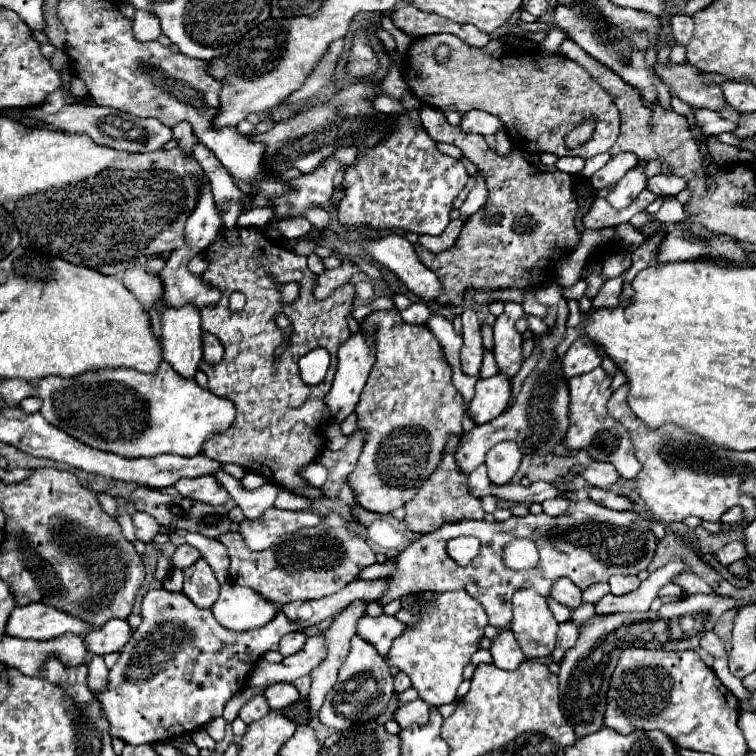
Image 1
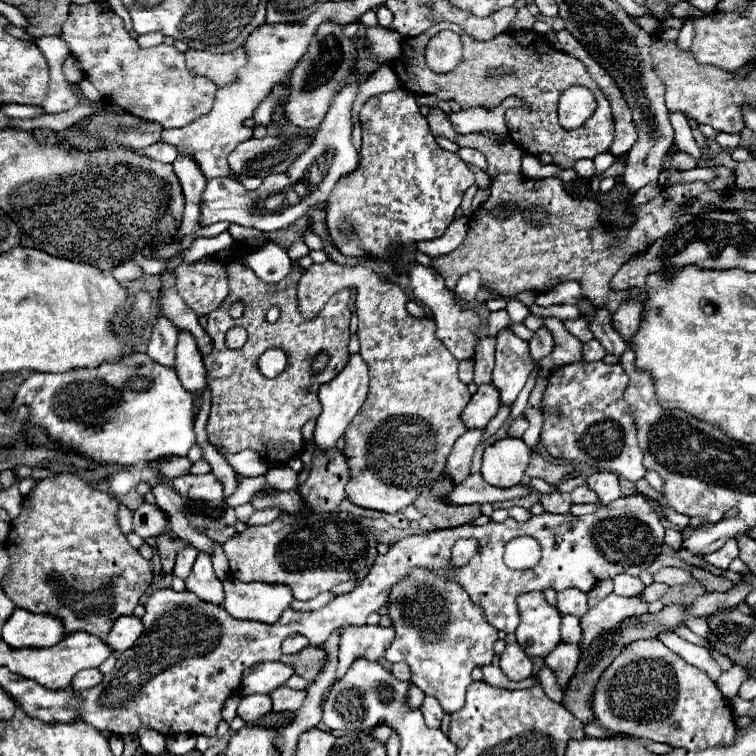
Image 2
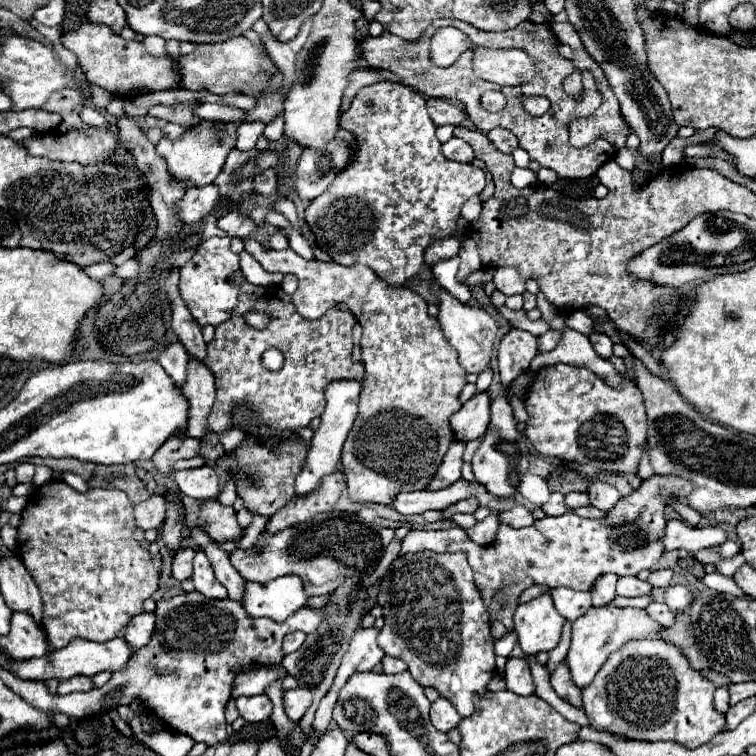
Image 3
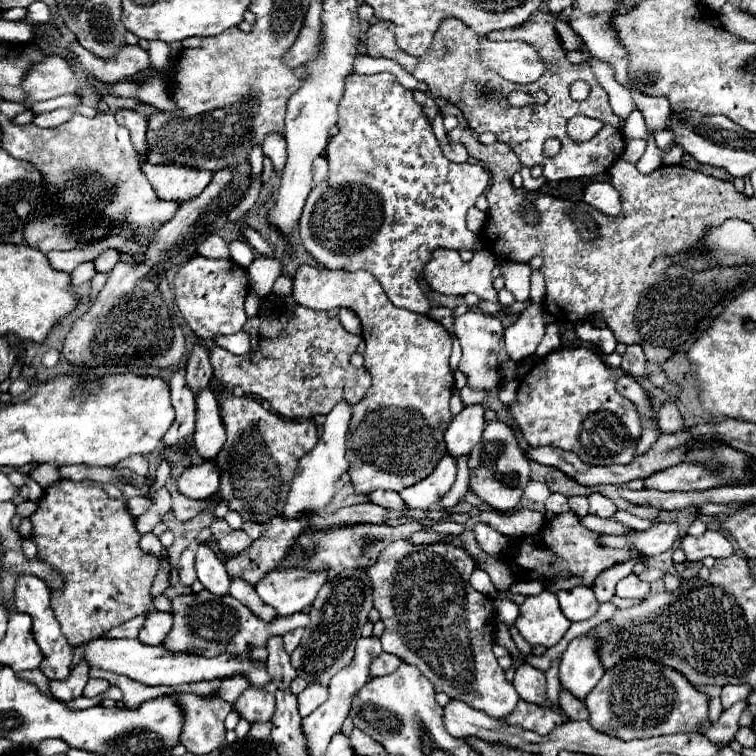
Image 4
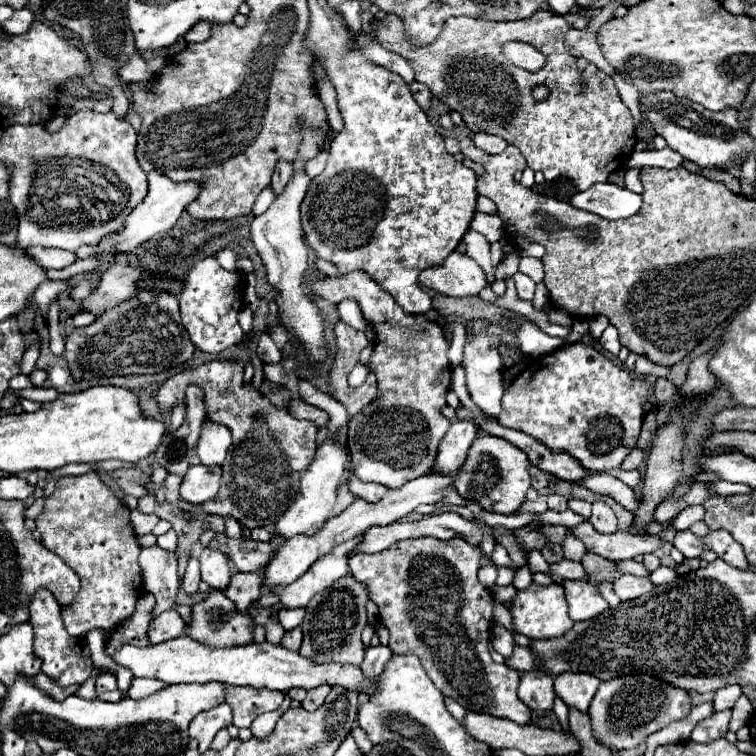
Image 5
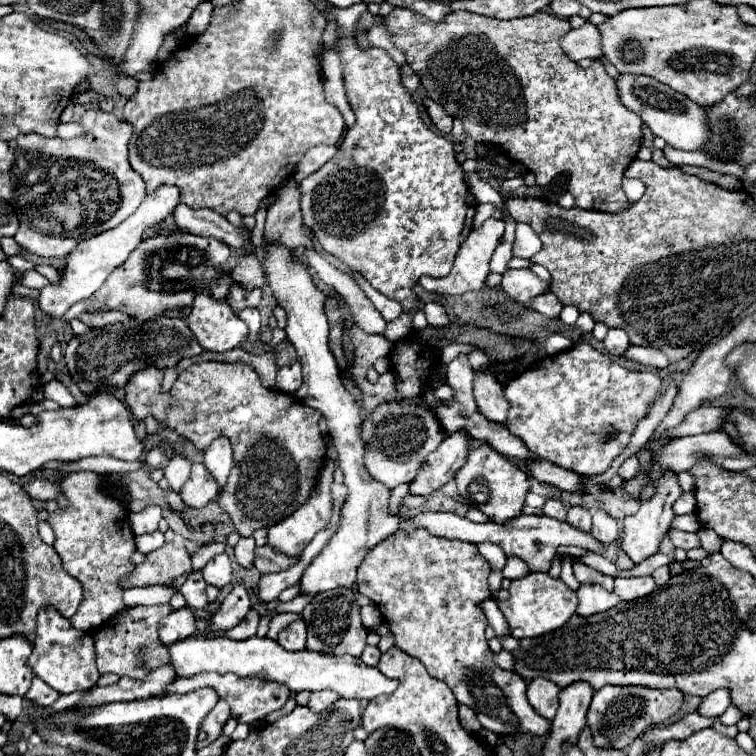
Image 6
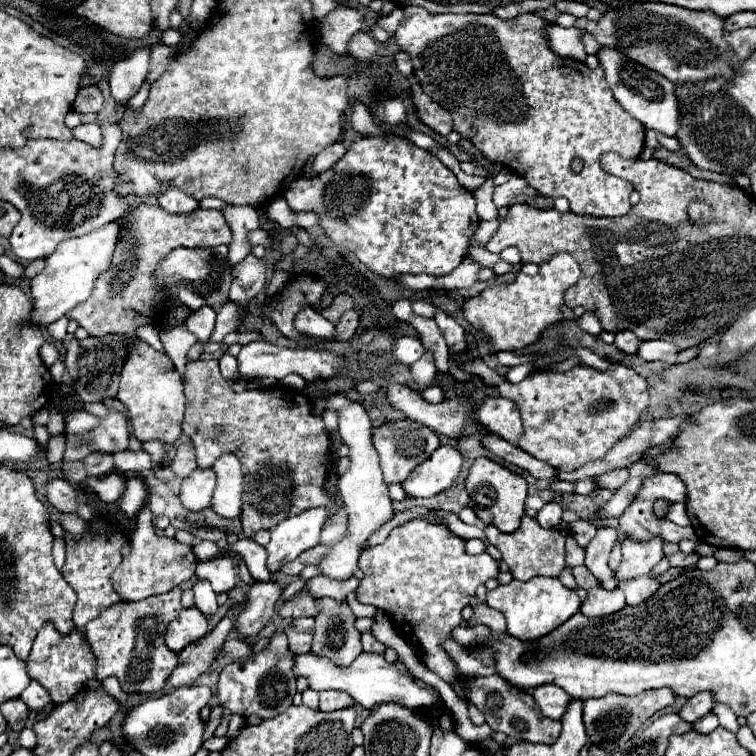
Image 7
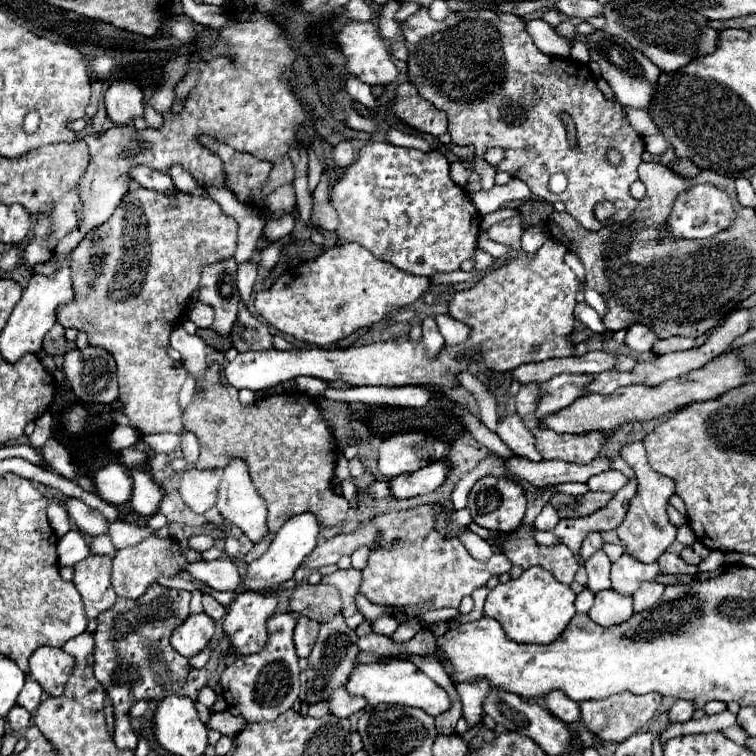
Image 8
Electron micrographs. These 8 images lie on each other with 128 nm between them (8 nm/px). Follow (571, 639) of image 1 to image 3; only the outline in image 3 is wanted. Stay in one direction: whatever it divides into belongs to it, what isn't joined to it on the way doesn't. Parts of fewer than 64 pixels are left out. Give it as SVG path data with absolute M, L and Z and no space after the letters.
M562 660L554 668L554 672L550 674L550 684L552 684L552 688L556 690L556 694L560 698L564 698L566 702L570 702L572 706L582 708L582 692L580 692L580 688L576 688L576 684L572 684L572 676L568 672L566 660Z

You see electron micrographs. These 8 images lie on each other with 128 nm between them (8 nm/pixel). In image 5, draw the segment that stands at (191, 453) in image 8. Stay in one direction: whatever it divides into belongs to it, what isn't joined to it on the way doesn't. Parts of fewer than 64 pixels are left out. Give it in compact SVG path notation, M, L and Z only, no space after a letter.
M168 474L166 482L164 482L164 494L166 494L166 502L178 502L178 500L180 500L180 496L178 496L180 482L182 482L182 478Z

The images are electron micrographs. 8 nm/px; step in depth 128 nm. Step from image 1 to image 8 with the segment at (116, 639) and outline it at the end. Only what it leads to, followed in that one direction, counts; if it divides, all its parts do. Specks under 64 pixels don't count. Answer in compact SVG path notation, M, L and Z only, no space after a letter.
M204 612L200 614L190 614L176 632L172 632L172 648L180 652L186 658L192 658L194 654L200 652L200 648L206 648L208 642L212 640L214 634L214 620L206 616Z

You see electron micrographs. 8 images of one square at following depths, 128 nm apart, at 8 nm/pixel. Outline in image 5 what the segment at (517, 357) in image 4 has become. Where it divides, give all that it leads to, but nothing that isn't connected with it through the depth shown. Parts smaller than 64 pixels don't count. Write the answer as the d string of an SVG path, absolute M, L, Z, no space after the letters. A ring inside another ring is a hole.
M544 284L536 286L536 294L534 294L534 300L532 300L532 306L536 310L544 310L548 306L548 292L546 292ZM526 320L524 324L518 326L516 342L518 342L518 348L528 356L544 356L544 354L554 352L556 348L560 348L564 344L560 338L544 334L538 328L538 324L532 320Z

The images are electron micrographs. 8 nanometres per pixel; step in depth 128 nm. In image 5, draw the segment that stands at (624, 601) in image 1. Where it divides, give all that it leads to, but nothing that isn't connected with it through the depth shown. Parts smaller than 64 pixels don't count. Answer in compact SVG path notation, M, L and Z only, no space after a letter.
M564 672L560 676L554 676L556 694L566 702L566 706L580 708L582 712L588 710L598 684L600 680L588 676L588 672Z

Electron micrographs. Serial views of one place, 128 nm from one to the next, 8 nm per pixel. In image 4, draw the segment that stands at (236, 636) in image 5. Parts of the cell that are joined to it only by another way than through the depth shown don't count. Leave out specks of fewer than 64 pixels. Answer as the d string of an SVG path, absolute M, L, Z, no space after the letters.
M202 590L198 594L184 594L176 596L172 600L172 618L174 626L172 632L164 638L162 648L168 648L168 652L194 652L194 656L220 656L220 654L248 654L254 648L264 648L270 638L284 636L286 632L292 632L296 628L306 628L310 616L304 612L290 614L284 618L274 618L272 622L266 622L250 608L240 604L230 594L226 596L214 596L208 590Z

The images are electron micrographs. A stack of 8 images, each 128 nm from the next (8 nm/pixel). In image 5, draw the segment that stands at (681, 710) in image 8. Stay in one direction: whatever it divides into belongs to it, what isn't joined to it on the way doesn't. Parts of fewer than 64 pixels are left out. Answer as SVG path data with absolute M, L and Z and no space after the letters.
M736 684L716 690L716 694L714 694L714 710L720 712L720 710L732 708L740 696L742 696L742 688L736 686Z

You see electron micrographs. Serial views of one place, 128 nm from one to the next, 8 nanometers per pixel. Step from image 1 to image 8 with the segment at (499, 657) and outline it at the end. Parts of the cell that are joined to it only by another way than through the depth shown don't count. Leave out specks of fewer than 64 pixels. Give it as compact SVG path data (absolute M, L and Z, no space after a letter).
M548 692L548 696L544 696L544 704L556 718L566 724L580 720L578 704L574 700L568 700L568 696L564 696L562 692Z

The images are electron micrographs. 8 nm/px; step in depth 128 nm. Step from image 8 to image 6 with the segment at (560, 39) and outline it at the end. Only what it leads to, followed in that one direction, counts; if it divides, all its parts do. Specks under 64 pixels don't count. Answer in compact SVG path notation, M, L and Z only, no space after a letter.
M586 22L584 26L570 30L568 36L562 38L562 50L574 62L578 62L582 58L590 58L590 60L604 58L604 54L602 54L604 50L600 48L598 26L594 26L592 22Z

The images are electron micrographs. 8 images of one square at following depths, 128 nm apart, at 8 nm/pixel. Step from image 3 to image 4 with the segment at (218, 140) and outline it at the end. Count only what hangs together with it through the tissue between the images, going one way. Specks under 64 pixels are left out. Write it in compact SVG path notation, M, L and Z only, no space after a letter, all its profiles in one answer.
M144 164L142 172L152 182L160 200L186 202L196 198L212 180L214 172L188 168L180 164Z

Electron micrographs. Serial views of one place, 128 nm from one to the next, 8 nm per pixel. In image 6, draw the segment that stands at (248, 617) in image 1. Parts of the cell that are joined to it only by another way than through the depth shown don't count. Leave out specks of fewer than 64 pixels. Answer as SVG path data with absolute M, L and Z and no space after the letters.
M264 242L264 272L266 282L278 302L280 308L286 310L288 324L284 328L288 340L294 344L296 354L302 362L304 372L304 384L296 390L296 398L310 406L326 418L328 434L332 436L332 442L338 452L338 466L344 472L344 484L348 488L346 504L342 506L342 522L336 532L336 536L328 542L328 546L320 552L320 556L314 558L314 562L304 570L304 576L300 580L300 594L316 596L318 592L332 590L332 588L352 588L356 582L356 568L378 542L388 538L392 532L398 530L400 518L388 514L388 494L390 490L372 480L364 468L364 444L360 440L358 428L362 420L366 418L366 412L362 412L362 406L346 392L340 370L336 366L336 360L328 346L328 322L324 314L324 300L326 296L314 286L308 266L296 256L294 248L288 248L284 244L266 244Z

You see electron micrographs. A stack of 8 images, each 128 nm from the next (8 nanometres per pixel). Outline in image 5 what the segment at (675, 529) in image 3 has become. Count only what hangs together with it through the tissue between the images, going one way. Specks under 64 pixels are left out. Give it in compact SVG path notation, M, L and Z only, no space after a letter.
M584 522L572 528L572 532L586 544L588 552L594 552L612 562L628 560L640 554L650 554L664 544L660 534L646 536L646 534L632 534L632 532L620 532L620 530L612 534L600 534L592 528L590 522Z

